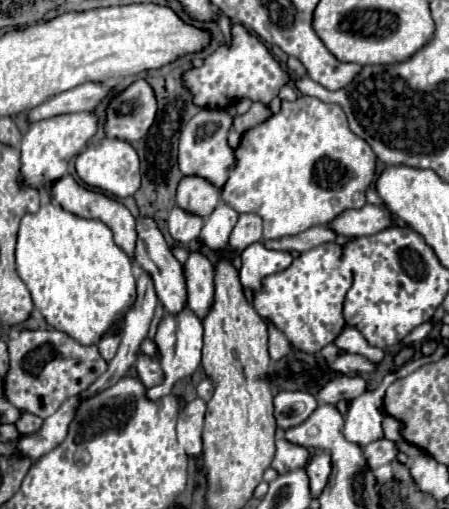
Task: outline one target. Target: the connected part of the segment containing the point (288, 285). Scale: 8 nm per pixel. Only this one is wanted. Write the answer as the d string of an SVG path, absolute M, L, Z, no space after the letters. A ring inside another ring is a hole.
M327 242L303 252L287 270L267 276L263 290L255 292L253 306L265 322L273 322L287 336L295 350L315 354L345 328L343 300L351 282L351 272L341 264L341 246Z

